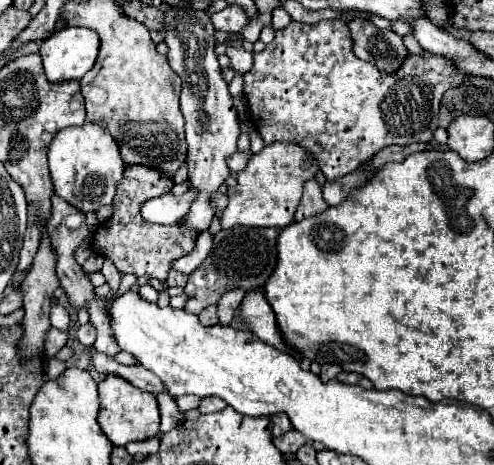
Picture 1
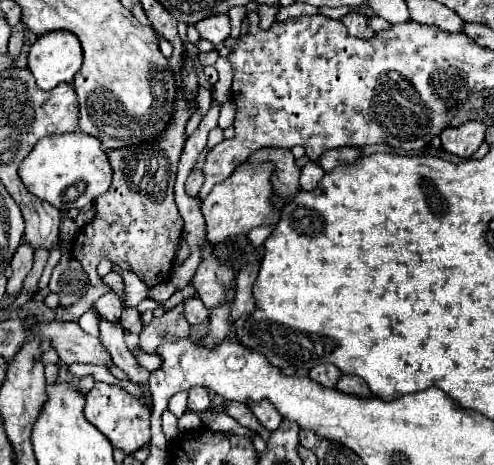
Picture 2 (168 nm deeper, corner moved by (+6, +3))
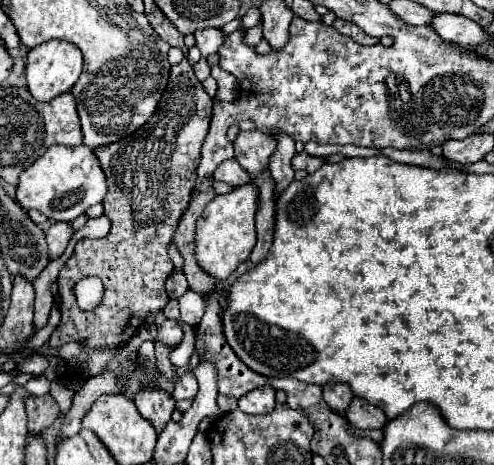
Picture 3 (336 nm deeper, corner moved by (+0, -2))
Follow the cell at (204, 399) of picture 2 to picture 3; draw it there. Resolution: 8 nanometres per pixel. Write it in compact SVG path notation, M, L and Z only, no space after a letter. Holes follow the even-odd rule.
M190 370L182 372L180 378L176 380L176 388L174 388L174 400L182 400L182 398L194 398L198 392L198 382L194 378L194 374Z

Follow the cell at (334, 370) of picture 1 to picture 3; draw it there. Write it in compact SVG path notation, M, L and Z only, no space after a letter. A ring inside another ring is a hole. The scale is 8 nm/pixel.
M338 384L338 386L324 386L324 398L326 398L326 404L336 412L346 412L354 394L350 386Z

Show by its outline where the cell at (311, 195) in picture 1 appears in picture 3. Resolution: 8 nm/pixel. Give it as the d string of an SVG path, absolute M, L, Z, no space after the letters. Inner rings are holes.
M240 130L234 140L234 158L250 176L258 176L262 170L268 168L268 160L274 148L276 142L270 134L260 130Z

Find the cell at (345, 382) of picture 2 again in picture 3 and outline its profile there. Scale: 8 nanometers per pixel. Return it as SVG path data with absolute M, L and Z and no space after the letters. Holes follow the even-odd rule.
M354 398L354 402L350 404L350 408L348 408L348 412L346 412L346 418L348 418L348 422L350 422L354 428L360 426L360 430L382 428L382 426L388 422L386 414L384 414L380 408L368 404L368 402L362 400L362 398Z

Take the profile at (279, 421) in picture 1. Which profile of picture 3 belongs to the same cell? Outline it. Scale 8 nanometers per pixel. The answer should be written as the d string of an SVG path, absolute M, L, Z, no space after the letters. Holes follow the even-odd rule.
M258 386L254 390L250 390L248 394L244 394L240 400L238 400L238 408L246 414L268 414L274 406L276 406L276 400L274 400L274 394L276 390L272 386Z

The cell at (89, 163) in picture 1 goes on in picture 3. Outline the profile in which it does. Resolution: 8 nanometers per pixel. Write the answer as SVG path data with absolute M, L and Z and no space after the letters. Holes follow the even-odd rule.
M50 146L42 158L22 170L16 186L16 202L24 210L38 210L56 222L72 222L90 206L102 202L106 196L106 176L98 158L88 146Z

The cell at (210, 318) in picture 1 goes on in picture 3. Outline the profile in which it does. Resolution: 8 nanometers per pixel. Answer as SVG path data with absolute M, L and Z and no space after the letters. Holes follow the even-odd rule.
M188 290L184 292L180 298L180 314L182 314L182 320L190 326L196 326L198 324L198 318L202 318L202 310L204 310L204 298L202 294L194 292L194 290Z

